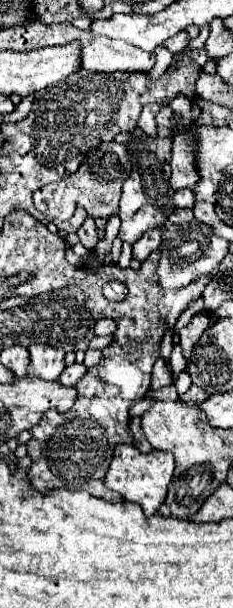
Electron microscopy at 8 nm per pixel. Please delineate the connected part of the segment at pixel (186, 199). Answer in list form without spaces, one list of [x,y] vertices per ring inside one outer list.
[[[189,189],[177,191],[175,197],[173,197],[173,203],[175,203],[177,209],[193,209],[193,205],[195,205],[195,195],[193,195],[193,191],[189,191]]]

